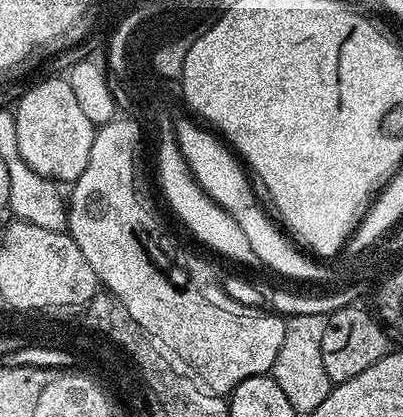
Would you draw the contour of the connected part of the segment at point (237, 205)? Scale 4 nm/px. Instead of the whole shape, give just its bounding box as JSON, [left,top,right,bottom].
[175,117,298,270]

